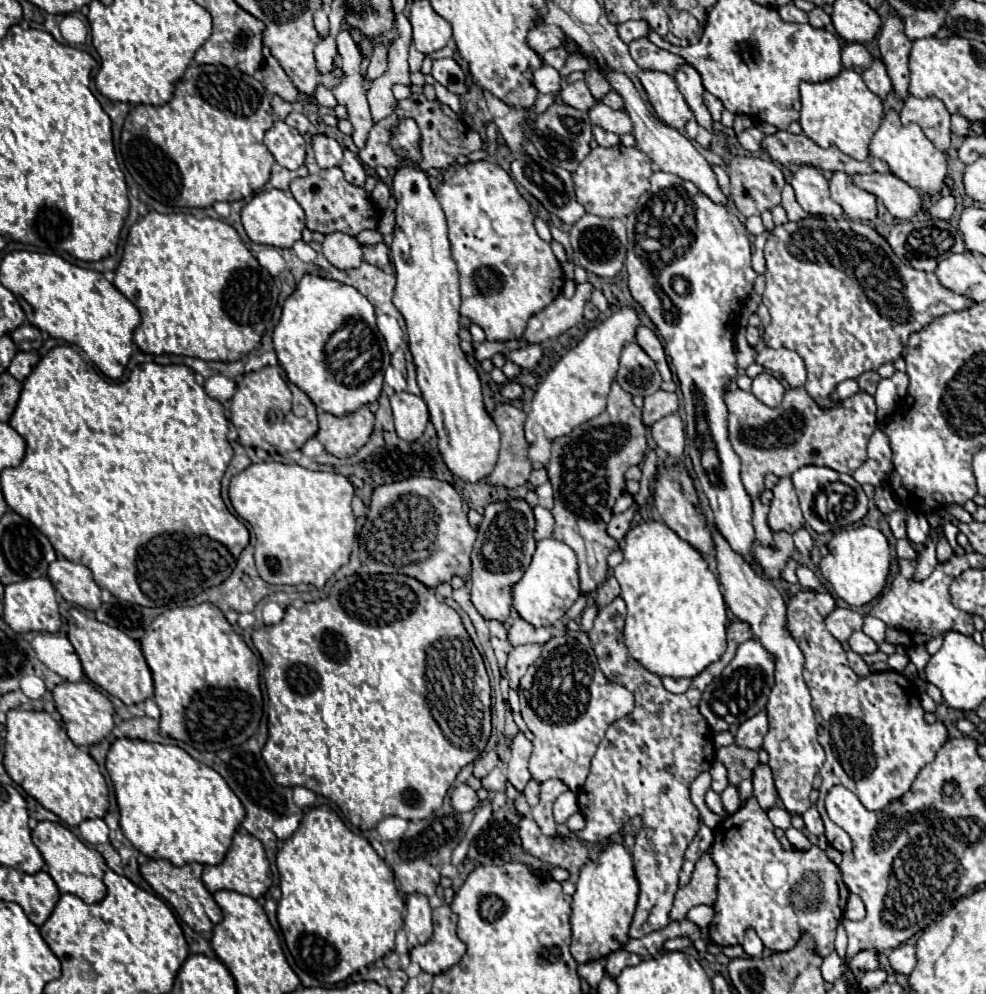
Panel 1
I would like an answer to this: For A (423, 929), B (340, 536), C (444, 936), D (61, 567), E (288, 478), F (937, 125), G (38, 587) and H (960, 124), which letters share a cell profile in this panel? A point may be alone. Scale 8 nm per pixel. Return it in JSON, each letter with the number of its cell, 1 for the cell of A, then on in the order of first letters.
{"A":1,"B":2,"C":3,"D":4,"E":2,"F":5,"G":6,"H":7}

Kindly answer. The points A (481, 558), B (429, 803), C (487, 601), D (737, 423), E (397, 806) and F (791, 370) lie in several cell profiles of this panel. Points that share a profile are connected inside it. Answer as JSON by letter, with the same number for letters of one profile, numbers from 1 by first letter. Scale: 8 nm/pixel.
{"A":1,"B":2,"C":1,"D":3,"E":2,"F":4}

